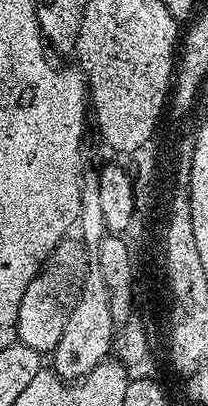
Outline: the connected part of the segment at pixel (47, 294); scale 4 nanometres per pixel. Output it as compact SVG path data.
M68 236L56 244L55 250L45 259L37 275L23 292L16 319L18 343L30 346L36 352L51 354L62 338L67 318L73 312L74 303L88 275L88 249L75 236Z

